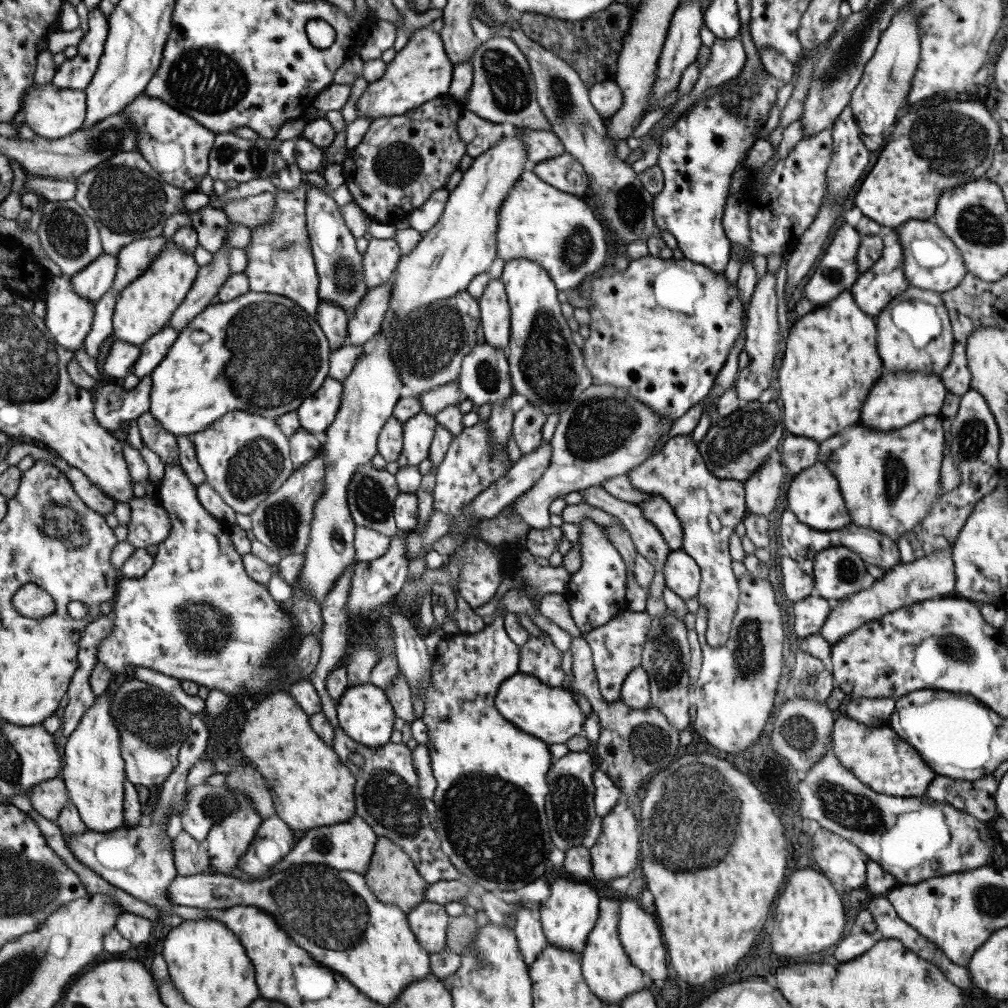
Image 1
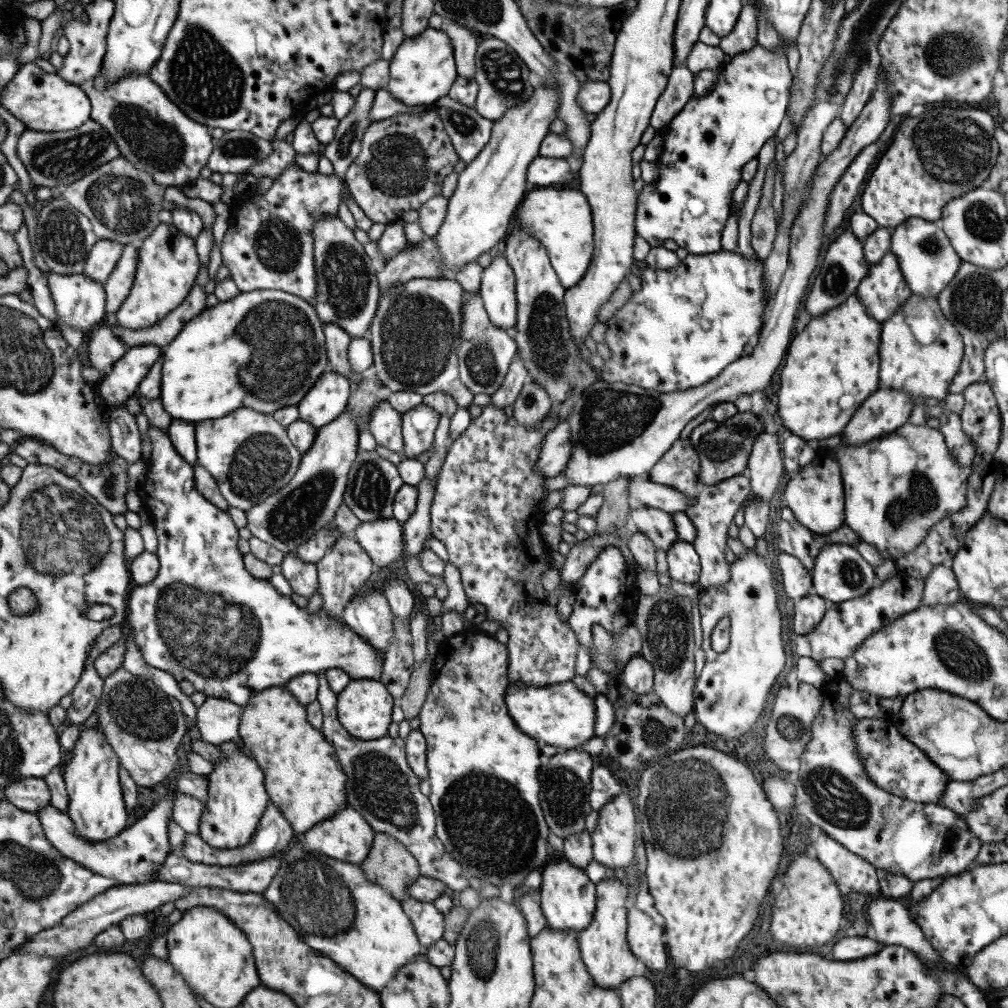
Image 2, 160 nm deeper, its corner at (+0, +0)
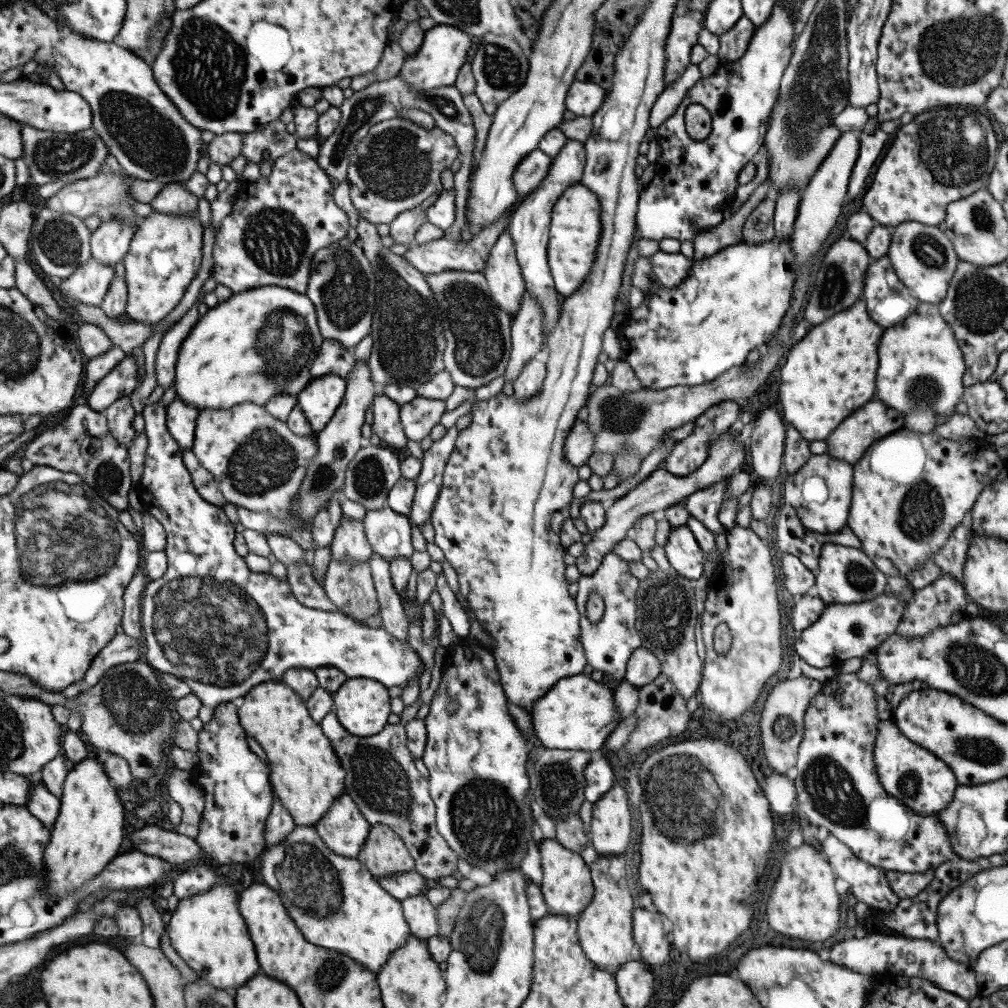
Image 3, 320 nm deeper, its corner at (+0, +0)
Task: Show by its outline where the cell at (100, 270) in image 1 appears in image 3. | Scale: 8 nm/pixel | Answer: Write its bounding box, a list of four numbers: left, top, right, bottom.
[90,218,133,266]

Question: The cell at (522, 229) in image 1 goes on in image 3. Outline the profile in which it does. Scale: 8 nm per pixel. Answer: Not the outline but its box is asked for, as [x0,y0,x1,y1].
[546,183,601,297]

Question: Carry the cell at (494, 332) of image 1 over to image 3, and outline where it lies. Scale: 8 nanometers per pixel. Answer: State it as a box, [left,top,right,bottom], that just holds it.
[484,231,524,316]

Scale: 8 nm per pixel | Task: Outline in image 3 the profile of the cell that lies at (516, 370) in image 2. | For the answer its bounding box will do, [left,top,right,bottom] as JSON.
[504,292,544,382]

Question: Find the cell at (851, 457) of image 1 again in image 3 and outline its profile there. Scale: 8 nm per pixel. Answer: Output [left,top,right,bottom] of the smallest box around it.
[845,429,1004,577]

